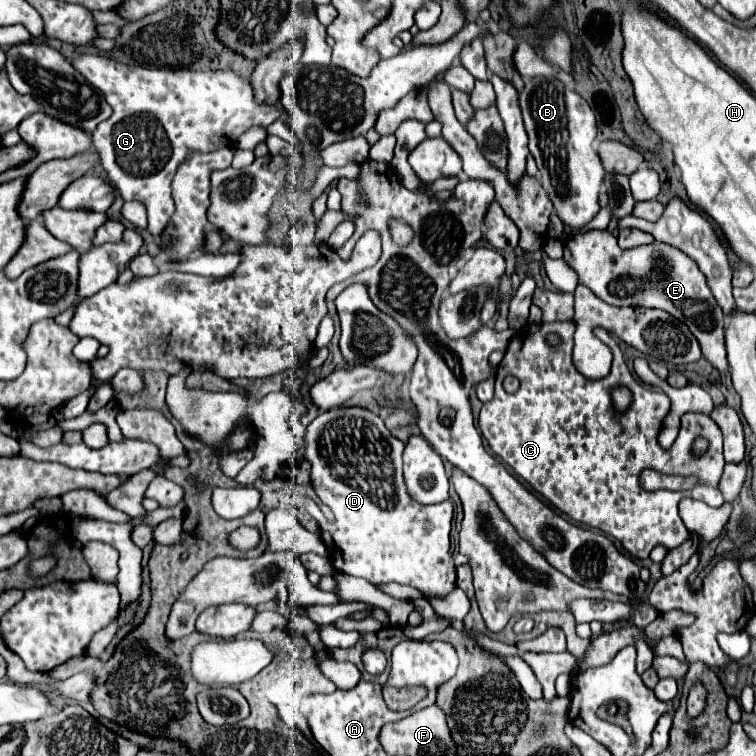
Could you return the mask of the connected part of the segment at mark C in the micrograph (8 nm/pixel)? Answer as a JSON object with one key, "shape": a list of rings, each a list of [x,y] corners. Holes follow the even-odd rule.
{"shape":[[[573,321],[527,325],[515,333],[515,337],[511,339],[511,343],[505,351],[505,357],[497,369],[495,397],[489,403],[485,403],[479,413],[479,429],[495,455],[499,455],[539,495],[543,495],[547,501],[551,501],[559,511],[569,515],[573,521],[583,523],[593,529],[601,529],[607,535],[619,539],[621,545],[637,559],[647,559],[651,549],[657,545],[675,549],[689,539],[689,533],[677,513],[679,499],[693,497],[693,499],[705,501],[709,505],[721,505],[721,501],[723,501],[721,491],[717,489],[717,481],[719,481],[719,475],[723,473],[723,465],[725,465],[721,429],[705,413],[685,413],[681,417],[679,437],[675,439],[673,447],[669,451],[663,451],[655,439],[657,439],[657,433],[661,427],[661,419],[669,411],[669,397],[663,391],[649,389],[647,385],[643,385],[639,379],[635,379],[631,375],[629,367],[623,361],[623,353],[619,349],[617,341],[601,327],[595,329],[595,335],[613,353],[611,373],[603,379],[583,377],[577,371],[577,367],[573,365],[573,357],[571,357],[573,333],[575,333]],[[547,333],[561,335],[563,343],[559,349],[547,347],[547,343],[545,343]],[[507,375],[515,375],[521,381],[519,391],[513,395],[505,393],[505,389],[501,387],[503,377],[507,377]],[[617,385],[625,385],[633,391],[633,403],[627,409],[627,413],[617,413],[612,407],[611,390]],[[697,437],[705,437],[705,441],[709,441],[707,453],[701,453],[701,455],[693,453],[693,441]],[[643,469],[655,469],[655,471],[667,473],[667,475],[697,475],[701,483],[693,491],[653,491],[653,493],[649,493],[639,487],[639,473]]]}

